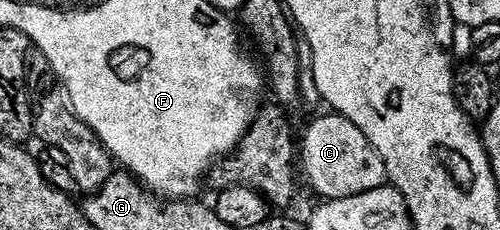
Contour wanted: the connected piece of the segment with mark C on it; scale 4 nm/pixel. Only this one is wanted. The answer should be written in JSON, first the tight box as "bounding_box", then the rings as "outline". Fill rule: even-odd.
{"bounding_box":[299,111,387,199],"outline":[[[332,111],[315,118],[306,127],[305,134],[302,137],[300,134],[299,161],[305,164],[305,177],[321,199],[359,195],[359,191],[371,191],[387,181],[383,159],[371,147],[367,135],[355,123]]]}

